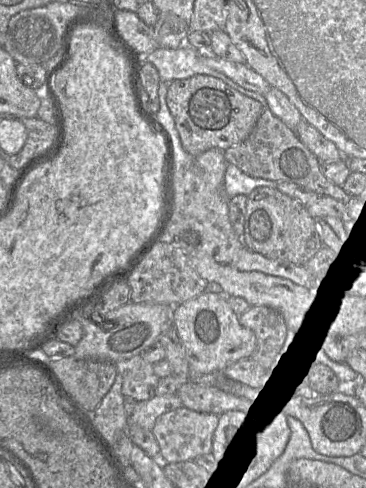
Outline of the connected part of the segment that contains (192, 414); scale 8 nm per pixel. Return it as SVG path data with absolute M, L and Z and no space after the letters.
M180 407L157 418L152 432L161 449L162 468L168 463L194 460L197 456L208 452L213 447L213 435L219 422L214 413L204 413Z

